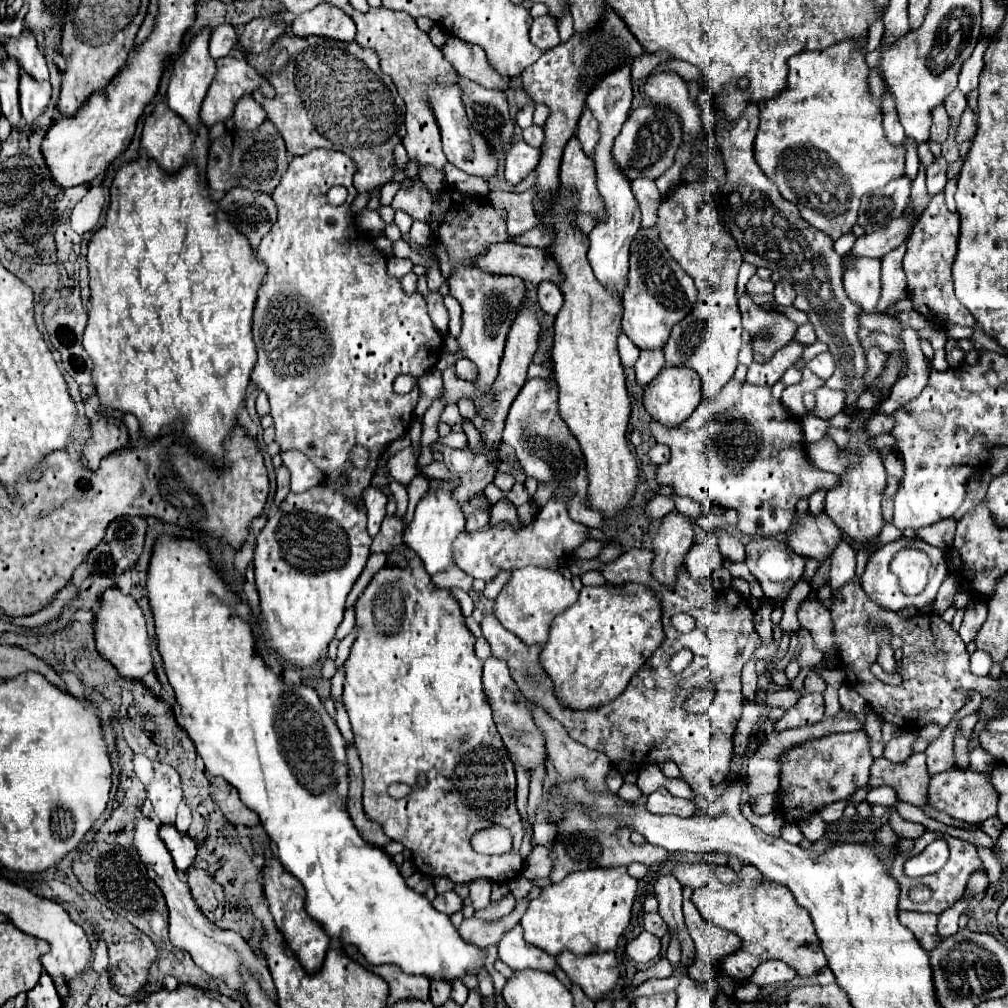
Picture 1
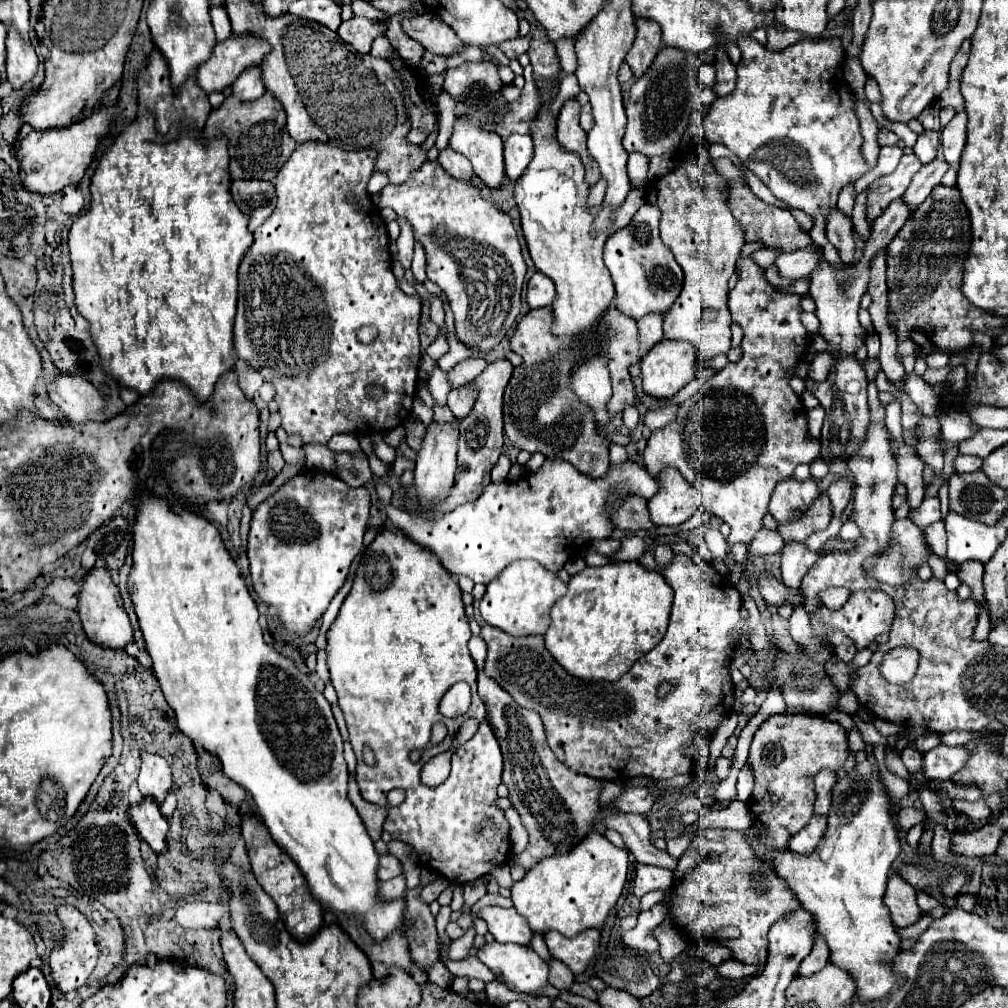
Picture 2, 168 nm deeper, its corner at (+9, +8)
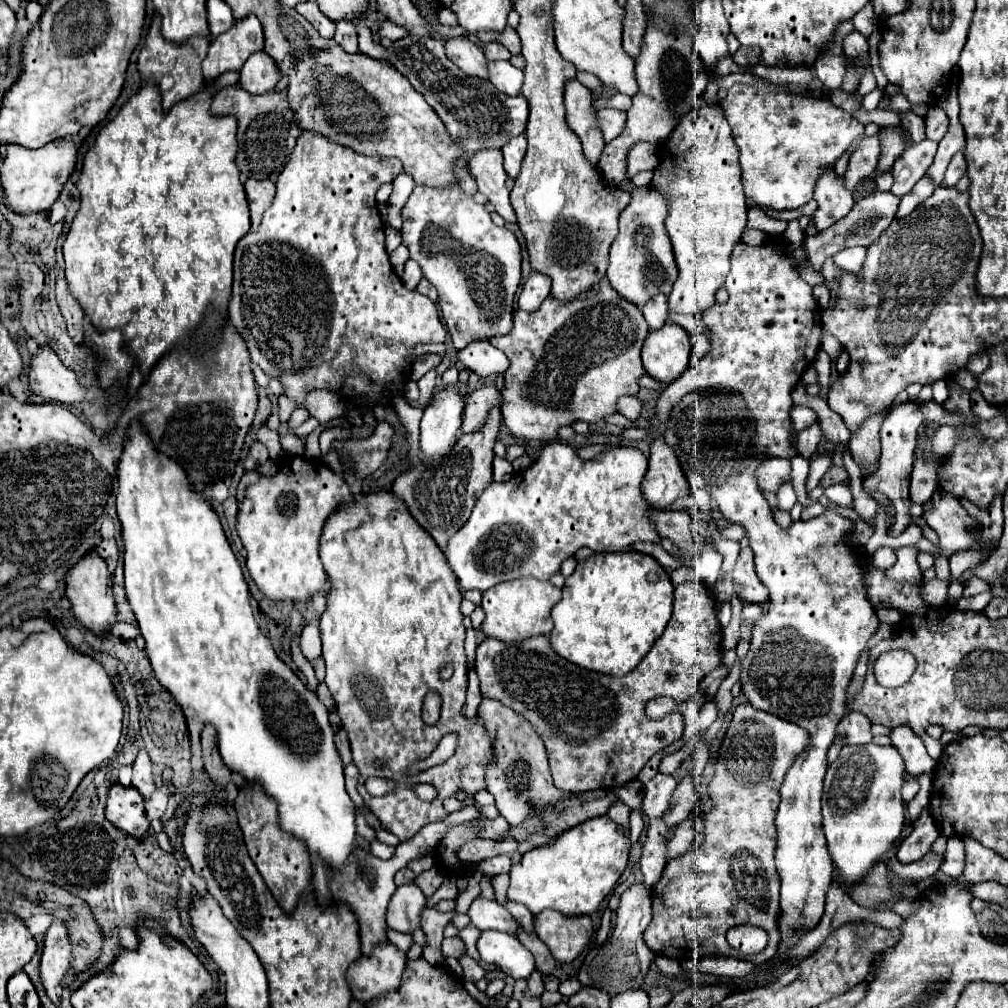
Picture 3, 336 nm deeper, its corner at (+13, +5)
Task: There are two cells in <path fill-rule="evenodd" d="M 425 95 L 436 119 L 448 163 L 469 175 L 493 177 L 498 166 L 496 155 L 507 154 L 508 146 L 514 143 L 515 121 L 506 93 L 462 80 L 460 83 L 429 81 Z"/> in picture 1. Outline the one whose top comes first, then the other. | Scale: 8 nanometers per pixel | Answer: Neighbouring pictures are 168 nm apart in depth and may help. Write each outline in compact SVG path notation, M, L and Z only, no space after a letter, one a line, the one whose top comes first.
M462 80L460 82L463 95L465 111L470 124L477 130L482 137L486 139L486 144L492 155L507 154L508 146L513 145L514 136L514 116L509 108L507 95L505 92L491 90L487 87L480 86L471 80Z
M429 81L425 87L425 95L427 95L430 111L432 111L434 119L436 119L444 155L446 155L448 163L453 164L453 166L469 175L493 177L495 172L497 172L497 158L490 152L486 139L477 130L474 130L467 118L462 101L463 91L460 83Z

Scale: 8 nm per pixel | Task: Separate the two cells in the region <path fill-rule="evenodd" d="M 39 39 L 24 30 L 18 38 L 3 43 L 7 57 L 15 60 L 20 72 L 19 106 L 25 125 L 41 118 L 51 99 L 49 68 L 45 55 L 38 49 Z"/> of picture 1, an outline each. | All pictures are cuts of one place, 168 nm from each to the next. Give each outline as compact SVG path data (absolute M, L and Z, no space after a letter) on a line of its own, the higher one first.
M24 30L18 38L10 38L3 43L7 57L15 60L21 71L26 72L36 82L49 82L49 68L45 55L38 49L39 39Z
M20 72L19 106L25 125L33 125L41 118L51 99L51 84L36 82L26 72Z

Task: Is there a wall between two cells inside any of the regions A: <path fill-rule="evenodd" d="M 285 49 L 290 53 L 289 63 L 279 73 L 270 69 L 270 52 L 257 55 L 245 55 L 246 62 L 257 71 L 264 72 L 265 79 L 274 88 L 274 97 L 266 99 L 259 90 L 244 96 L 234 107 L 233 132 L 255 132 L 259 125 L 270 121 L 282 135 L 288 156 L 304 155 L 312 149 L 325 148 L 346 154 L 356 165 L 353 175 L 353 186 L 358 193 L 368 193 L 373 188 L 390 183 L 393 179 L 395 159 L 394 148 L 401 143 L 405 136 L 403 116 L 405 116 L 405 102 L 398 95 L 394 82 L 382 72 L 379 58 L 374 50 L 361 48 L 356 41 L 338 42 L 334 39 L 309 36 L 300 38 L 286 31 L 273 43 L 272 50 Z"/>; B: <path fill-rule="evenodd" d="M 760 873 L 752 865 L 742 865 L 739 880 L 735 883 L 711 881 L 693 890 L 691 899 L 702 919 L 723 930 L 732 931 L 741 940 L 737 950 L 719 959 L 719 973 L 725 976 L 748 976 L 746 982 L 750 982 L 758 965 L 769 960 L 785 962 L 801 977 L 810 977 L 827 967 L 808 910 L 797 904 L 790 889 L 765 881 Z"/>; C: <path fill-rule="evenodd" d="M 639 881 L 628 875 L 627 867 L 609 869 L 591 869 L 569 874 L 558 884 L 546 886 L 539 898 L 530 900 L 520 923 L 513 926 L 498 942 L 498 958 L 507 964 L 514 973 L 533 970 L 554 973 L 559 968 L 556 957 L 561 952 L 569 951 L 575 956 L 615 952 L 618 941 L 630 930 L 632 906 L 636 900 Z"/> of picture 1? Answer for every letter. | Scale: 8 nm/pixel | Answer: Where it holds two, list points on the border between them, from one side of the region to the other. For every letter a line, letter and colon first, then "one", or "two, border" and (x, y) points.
A: two, border (251, 94), (251, 97), (265, 114), (266, 120)
B: one
C: two, border (520, 923), (522, 936), (529, 943), (555, 957)

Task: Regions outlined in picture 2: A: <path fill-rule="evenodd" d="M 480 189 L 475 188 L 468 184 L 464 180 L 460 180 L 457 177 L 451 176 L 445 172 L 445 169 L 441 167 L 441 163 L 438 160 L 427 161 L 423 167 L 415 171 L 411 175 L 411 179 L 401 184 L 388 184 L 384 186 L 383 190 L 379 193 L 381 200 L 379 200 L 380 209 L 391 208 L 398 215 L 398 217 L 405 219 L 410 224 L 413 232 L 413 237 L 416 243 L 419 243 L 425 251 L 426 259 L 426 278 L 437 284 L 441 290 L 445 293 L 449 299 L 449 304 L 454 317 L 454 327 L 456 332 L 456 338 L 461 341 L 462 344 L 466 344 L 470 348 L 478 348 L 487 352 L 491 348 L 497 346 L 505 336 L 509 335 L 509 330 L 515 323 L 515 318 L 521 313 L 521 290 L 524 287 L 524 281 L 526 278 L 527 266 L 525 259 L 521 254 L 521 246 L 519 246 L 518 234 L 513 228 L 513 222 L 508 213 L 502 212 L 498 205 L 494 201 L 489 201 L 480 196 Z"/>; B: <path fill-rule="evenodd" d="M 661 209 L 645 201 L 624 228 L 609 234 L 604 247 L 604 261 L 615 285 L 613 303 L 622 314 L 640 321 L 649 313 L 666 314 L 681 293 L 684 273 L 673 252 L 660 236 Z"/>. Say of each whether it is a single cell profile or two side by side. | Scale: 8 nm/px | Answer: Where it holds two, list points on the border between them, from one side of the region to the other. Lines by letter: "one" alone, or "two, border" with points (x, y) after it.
A: one
B: one

